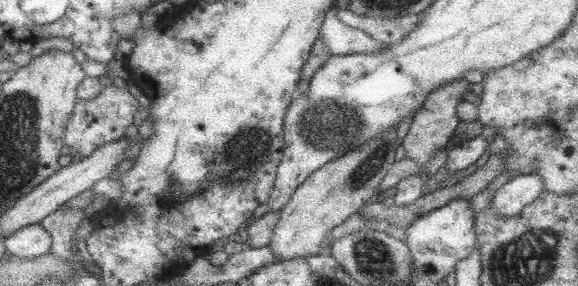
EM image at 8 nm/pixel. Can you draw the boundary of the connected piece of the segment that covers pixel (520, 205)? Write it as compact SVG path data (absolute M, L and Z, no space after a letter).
M517 175L495 192L490 207L497 211L497 215L511 217L517 215L526 205L533 203L543 190L541 175Z

